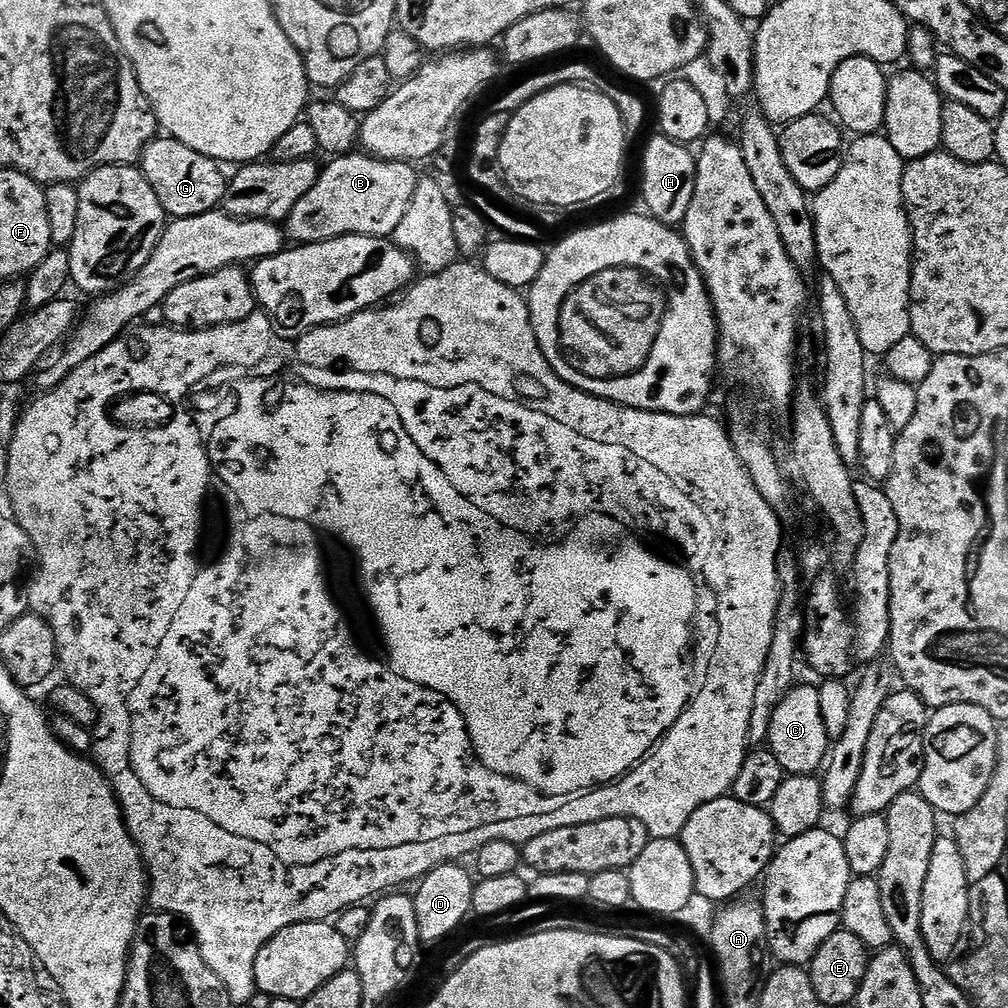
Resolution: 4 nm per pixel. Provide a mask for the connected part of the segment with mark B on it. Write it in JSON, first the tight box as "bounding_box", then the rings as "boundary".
{"bounding_box":[286,150,418,245],"boundary":[[[360,150],[329,159],[327,163],[323,165],[318,182],[314,182],[314,187],[299,200],[298,206],[290,210],[286,221],[287,239],[303,245],[326,242],[344,235],[391,237],[410,207],[410,198],[414,198],[418,179],[418,173],[412,169],[415,167],[407,160],[380,160]]]}

